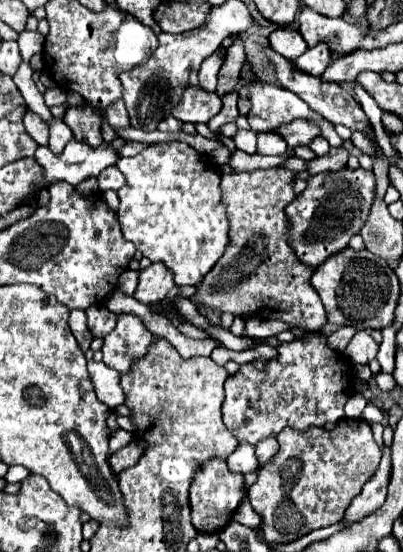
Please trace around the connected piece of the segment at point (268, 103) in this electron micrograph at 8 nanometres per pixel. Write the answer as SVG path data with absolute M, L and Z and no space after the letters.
M253 79L249 83L243 83L243 87L249 89L249 101L251 101L251 111L247 113L247 121L249 121L249 127L253 133L261 133L261 131L275 131L279 129L281 125L287 125L295 119L307 119L311 121L313 125L317 125L321 129L321 135L331 143L331 147L339 147L343 143L343 139L335 133L335 127L329 123L329 121L323 121L323 117L319 117L319 113L315 113L303 99L295 97L295 93L279 87L279 85L273 85L273 83L267 83L267 81L261 81L261 79Z

